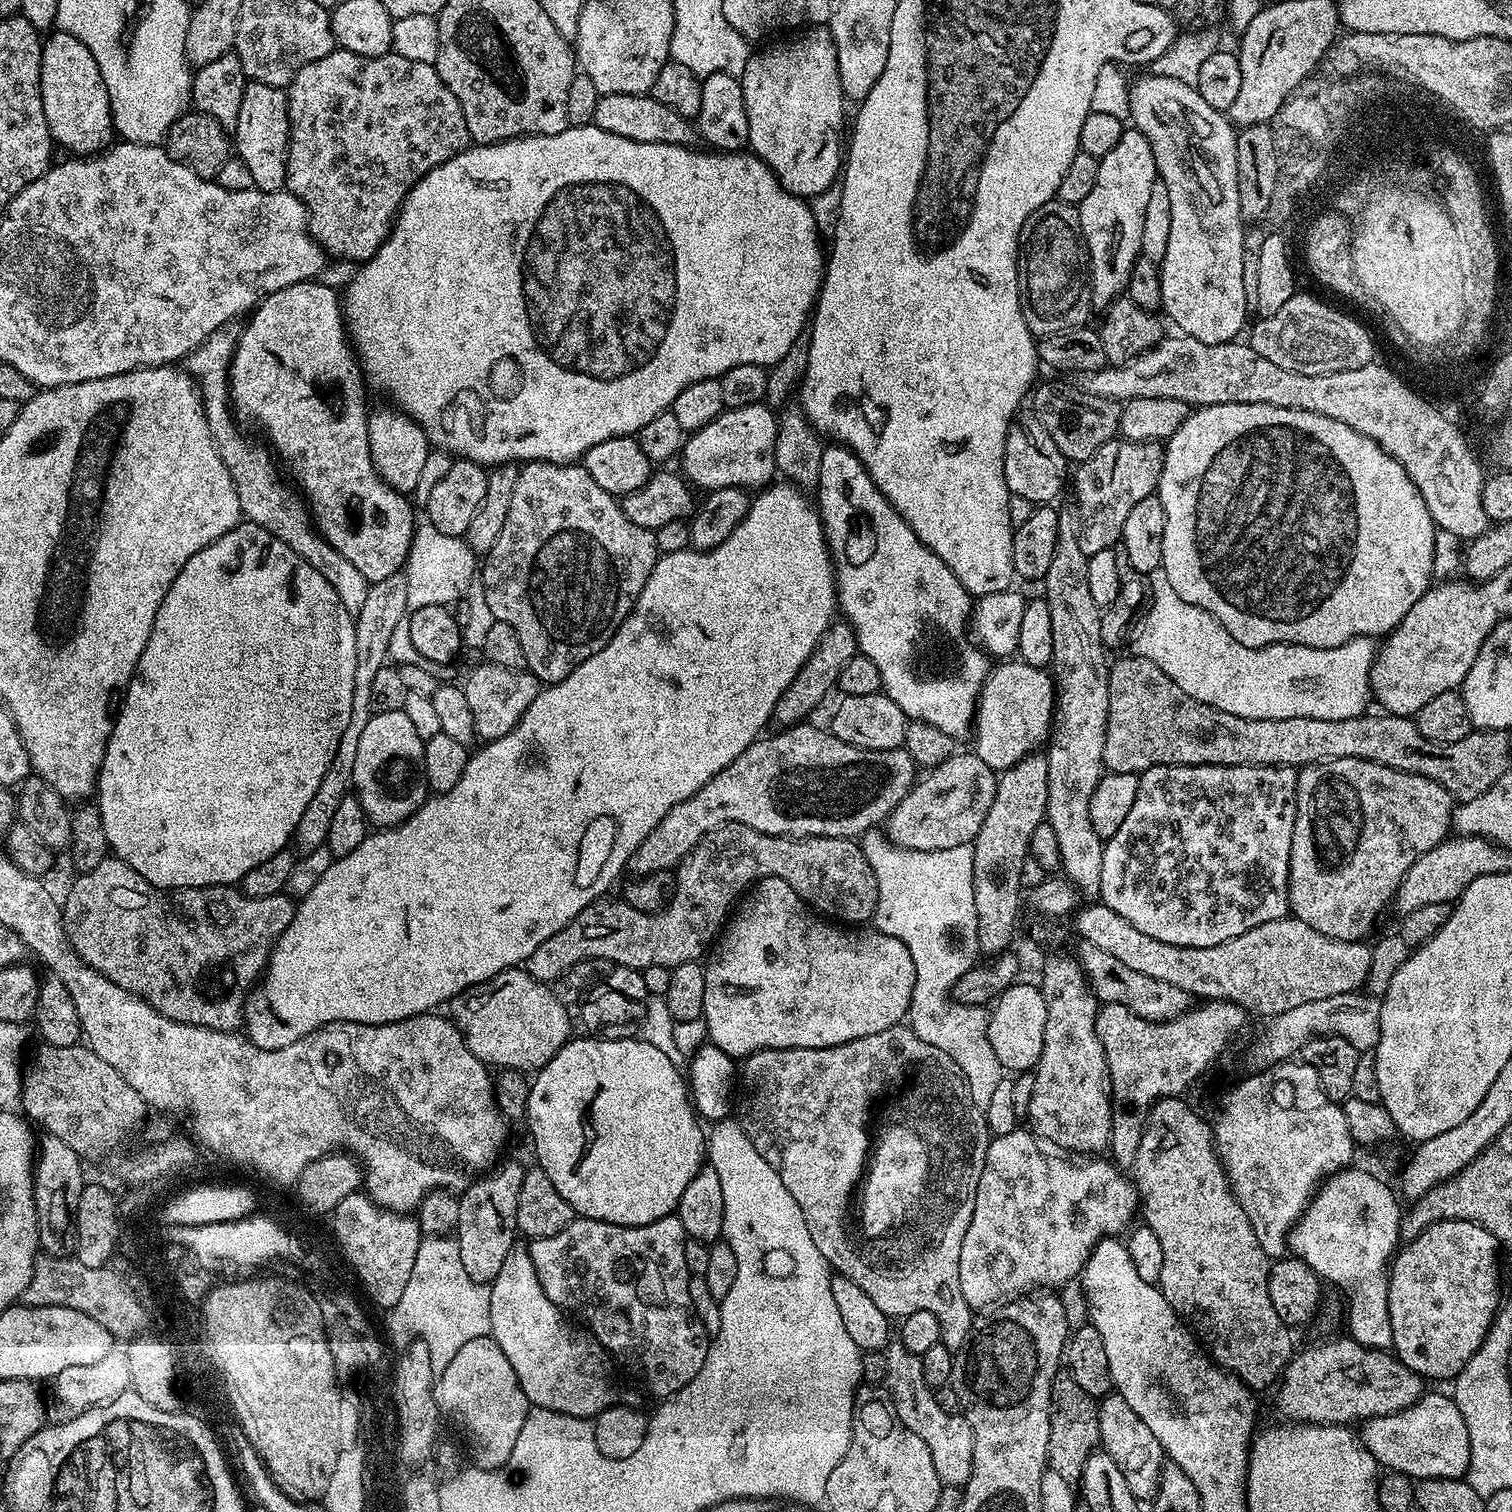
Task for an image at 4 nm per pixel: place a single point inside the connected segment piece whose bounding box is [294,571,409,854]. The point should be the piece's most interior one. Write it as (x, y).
(386, 604)

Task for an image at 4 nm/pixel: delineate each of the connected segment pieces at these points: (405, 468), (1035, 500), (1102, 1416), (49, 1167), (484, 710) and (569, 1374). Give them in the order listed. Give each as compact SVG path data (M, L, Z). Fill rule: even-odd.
M395 406L387 407L373 407L368 413L370 458L374 462L374 470L378 470L378 474L391 488L412 494L415 493L418 481L422 479L422 469L426 467L426 458L430 451L428 436L407 412L401 412Z
M1034 414L1017 415L1008 428L1006 434L1006 448L1004 450L1004 477L1011 495L1026 498L1034 506L1048 506L1052 499L1064 488L1064 479L1069 479L1070 462L1054 446L1054 438L1046 434L1046 426L1038 422Z
M1109 1394L1098 1404L1098 1430L1100 1431L1099 1447L1110 1458L1114 1458L1118 1470L1126 1477L1126 1486L1130 1486L1130 1494L1141 1502L1151 1502L1156 1499L1158 1482L1166 1463L1164 1447L1154 1438L1150 1426L1134 1414L1134 1409L1127 1404L1126 1398L1119 1394Z
M47 1134L38 1140L38 1151L34 1157L32 1182L36 1199L36 1220L40 1223L40 1248L49 1256L63 1257L69 1251L70 1237L74 1232L74 1213L76 1203L82 1194L86 1177L84 1177L85 1161L62 1138L54 1138Z
M480 662L480 665L462 680L466 703L474 714L474 730L481 741L497 740L514 730L514 726L526 714L530 702L541 690L541 681L527 670L503 668L497 664Z
M512 1247L510 1254L506 1254L506 1262L502 1262L502 1270L498 1270L498 1274L492 1279L490 1322L490 1335L498 1342L502 1354L506 1354L510 1366L514 1366L514 1374L518 1374L518 1382L526 1394L529 1405L554 1410L567 1416L595 1418L599 1412L617 1403L616 1388L612 1385L613 1365L608 1353L591 1332L573 1323L557 1304L546 1298L527 1247Z

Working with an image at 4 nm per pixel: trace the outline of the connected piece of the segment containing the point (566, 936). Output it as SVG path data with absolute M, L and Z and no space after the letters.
M723 824L721 828L706 834L698 842L698 846L694 846L691 854L676 865L674 875L674 898L660 912L639 912L622 898L588 902L561 932L546 938L546 942L542 942L542 946L538 946L534 954L530 954L526 961L527 972L535 980L551 985L552 980L563 981L567 972L579 960L609 960L613 966L639 969L648 966L674 969L691 960L699 961L704 947L717 939L726 917L733 911L742 894L747 893L756 881L771 876L787 882L794 894L801 896L804 903L821 917L831 918L844 926L867 925L876 912L878 902L878 882L874 878L874 870L870 870L870 862L866 862L863 847L855 839L842 836L771 836L762 834L750 826Z

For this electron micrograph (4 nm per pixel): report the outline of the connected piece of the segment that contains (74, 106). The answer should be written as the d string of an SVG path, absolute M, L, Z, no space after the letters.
M56 30L51 33L52 37L45 39L42 44L42 62L40 63L40 89L42 90L42 106L46 114L46 122L48 129L52 135L53 141L57 145L60 144L64 148L69 148L72 154L99 154L109 147L114 140L114 129L112 126L112 107L110 106L110 98L106 90L106 82L102 78L102 74L98 70L98 62L94 62L94 54L90 54L90 50L79 40L74 38L74 34L66 34L65 32Z

